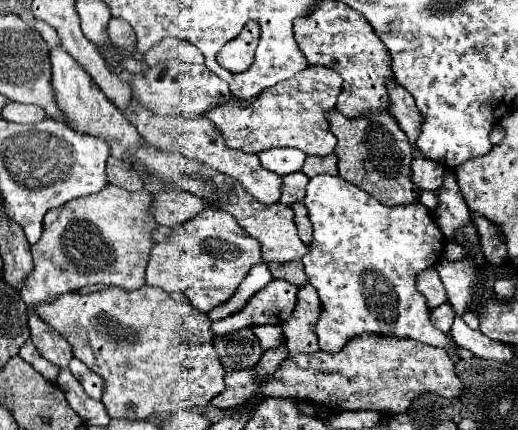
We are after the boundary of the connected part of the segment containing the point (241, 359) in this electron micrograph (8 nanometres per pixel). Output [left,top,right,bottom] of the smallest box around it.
[214,327,264,369]

